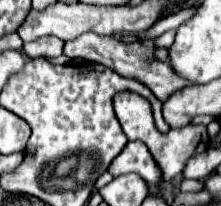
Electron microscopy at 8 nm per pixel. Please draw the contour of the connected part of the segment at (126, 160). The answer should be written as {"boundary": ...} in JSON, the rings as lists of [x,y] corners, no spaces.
{"boundary":[[[127,142],[125,150],[109,166],[111,176],[121,176],[127,172],[139,174],[149,186],[161,184],[161,172],[143,142]]]}

